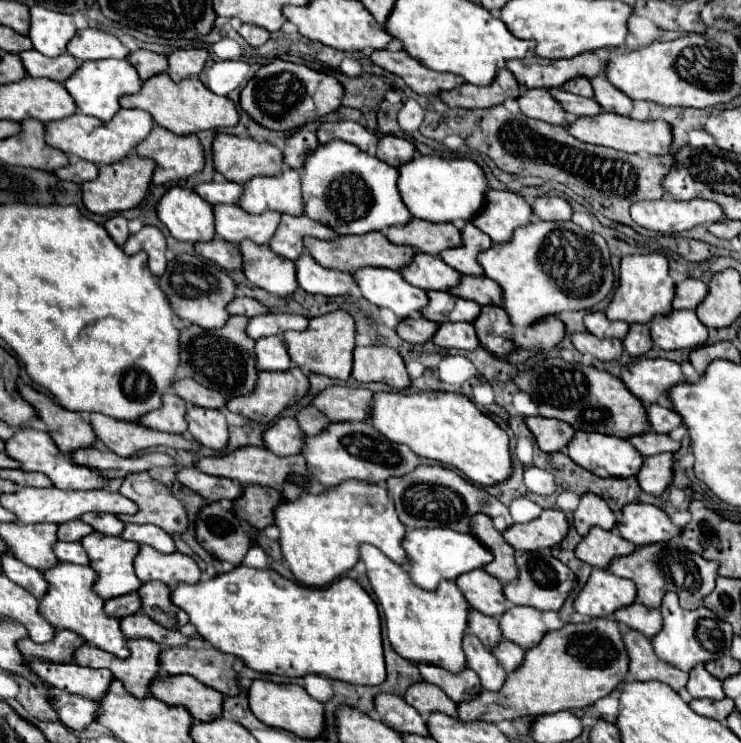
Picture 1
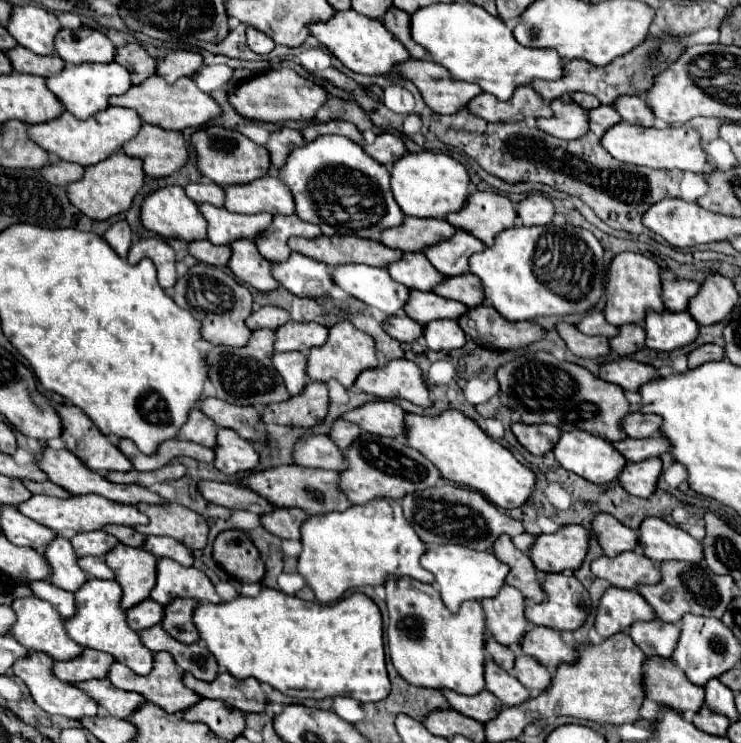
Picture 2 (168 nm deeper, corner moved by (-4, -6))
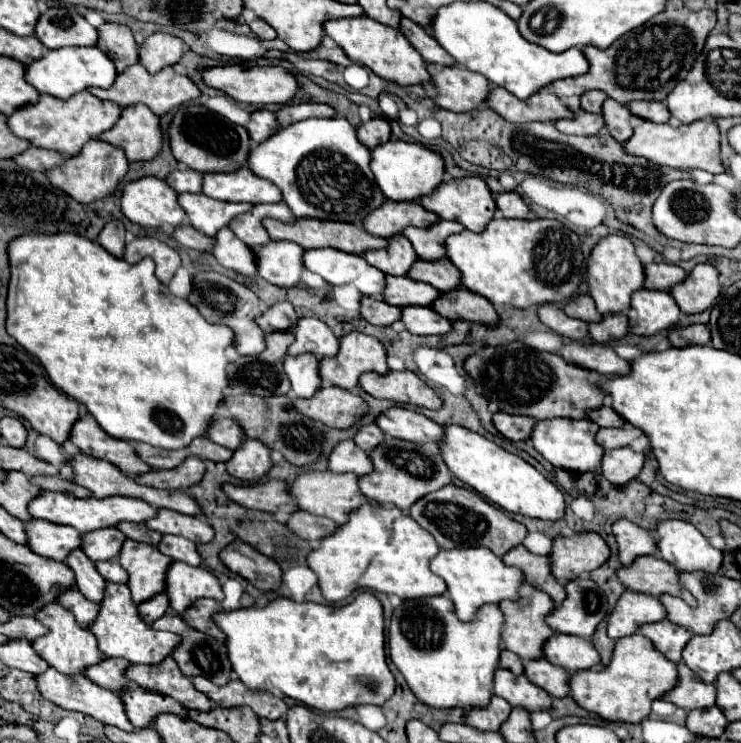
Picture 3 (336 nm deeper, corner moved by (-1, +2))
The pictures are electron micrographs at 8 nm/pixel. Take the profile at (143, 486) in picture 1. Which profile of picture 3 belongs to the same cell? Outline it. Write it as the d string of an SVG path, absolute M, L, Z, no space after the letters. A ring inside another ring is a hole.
M158 509L156 517L148 519L144 525L148 529L160 531L160 533L182 535L182 537L194 541L194 543L208 543L214 537L212 527L204 519L184 515L184 513L178 513L178 511L170 511L170 509ZM196 533L198 533L198 537L196 537Z

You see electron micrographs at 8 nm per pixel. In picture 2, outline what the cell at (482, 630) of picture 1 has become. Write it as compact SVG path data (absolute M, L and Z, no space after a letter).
M487 639L487 655L505 671L511 671L515 665L513 649L503 647L501 643L495 643L495 639Z

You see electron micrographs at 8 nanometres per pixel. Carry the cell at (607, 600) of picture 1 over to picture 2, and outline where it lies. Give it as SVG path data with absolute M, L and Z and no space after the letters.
M611 587L599 603L595 629L603 639L607 639L615 633L625 633L631 623L653 619L655 611L645 603L645 599L637 591Z

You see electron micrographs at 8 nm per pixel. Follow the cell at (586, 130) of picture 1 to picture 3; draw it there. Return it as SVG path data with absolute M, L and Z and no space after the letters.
M700 119L696 123L678 127L670 127L668 123L658 125L652 121L644 121L634 129L632 137L622 143L622 147L630 155L652 159L652 163L656 165L668 165L674 169L704 169L710 173L724 171L720 161L720 133L712 119Z

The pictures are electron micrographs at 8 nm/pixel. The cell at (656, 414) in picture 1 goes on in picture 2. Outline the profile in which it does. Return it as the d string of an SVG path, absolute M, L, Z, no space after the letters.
M629 413L621 421L621 429L627 437L651 437L659 435L659 417L657 415L639 415L639 413Z

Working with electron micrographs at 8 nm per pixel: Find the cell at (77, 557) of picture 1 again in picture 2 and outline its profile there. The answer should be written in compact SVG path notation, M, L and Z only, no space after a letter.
M81 557L79 565L91 579L115 579L115 573L99 557Z

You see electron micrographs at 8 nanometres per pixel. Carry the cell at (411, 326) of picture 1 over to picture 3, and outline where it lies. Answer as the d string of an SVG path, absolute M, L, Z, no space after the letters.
M362 297L360 313L368 323L384 325L384 327L388 327L388 325L392 325L400 319L400 309L398 307L392 307L388 303L372 299L372 297Z

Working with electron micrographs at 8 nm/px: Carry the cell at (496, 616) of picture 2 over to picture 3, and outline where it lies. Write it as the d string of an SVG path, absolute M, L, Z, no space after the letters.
M522 583L520 585L520 599L504 601L498 605L500 611L504 611L504 631L502 631L502 645L504 649L516 653L520 659L536 659L542 655L542 645L548 637L554 635L554 631L544 623L544 617L554 609L554 601L536 587Z

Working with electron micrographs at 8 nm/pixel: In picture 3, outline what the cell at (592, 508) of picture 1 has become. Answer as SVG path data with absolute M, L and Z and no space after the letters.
M618 519L612 525L612 533L616 537L618 545L618 557L622 565L630 565L632 559L640 555L654 555L656 553L656 541L654 535L626 519Z

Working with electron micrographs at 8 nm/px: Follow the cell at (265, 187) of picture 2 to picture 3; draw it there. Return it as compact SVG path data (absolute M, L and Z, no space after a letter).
M250 167L232 173L206 173L204 195L218 201L248 201L252 205L282 201L280 189L272 181L254 175Z

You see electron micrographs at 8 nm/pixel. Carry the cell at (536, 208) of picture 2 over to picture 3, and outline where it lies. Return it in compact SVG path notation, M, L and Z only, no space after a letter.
M516 191L500 193L496 199L496 205L500 213L508 219L526 219L530 215L530 205Z

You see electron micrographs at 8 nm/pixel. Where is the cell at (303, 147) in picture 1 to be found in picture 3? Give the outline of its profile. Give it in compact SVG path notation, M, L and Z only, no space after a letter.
M260 109L252 113L252 121L248 123L248 135L254 143L262 143L268 137L272 137L280 125L276 123L276 115L268 109Z

